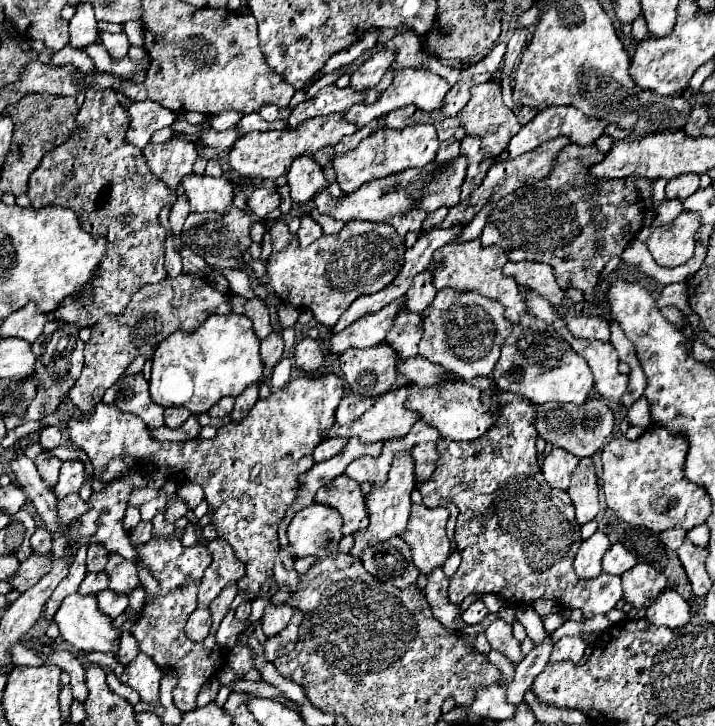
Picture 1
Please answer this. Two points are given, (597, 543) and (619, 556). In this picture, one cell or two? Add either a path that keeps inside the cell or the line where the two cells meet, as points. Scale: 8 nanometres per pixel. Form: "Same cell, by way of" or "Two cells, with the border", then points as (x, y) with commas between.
Two cells, with the border (603, 571), (601, 561), (604, 557), (604, 554), (610, 549), (611, 545)

